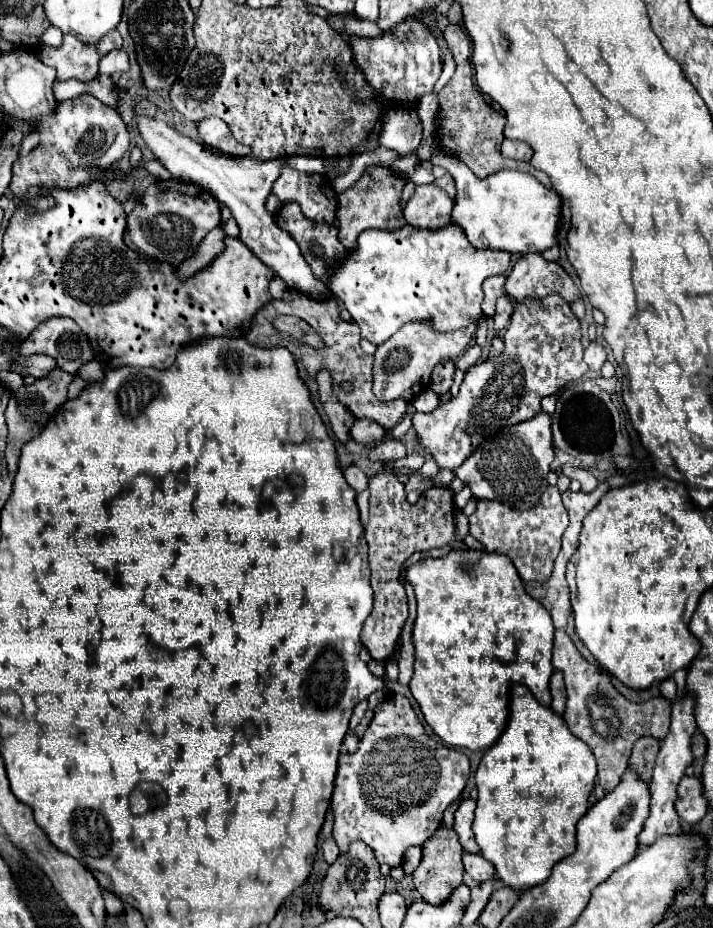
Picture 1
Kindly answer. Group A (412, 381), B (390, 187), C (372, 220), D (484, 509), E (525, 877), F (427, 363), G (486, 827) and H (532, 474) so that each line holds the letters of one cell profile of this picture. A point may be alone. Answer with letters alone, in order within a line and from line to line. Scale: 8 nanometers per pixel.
A F
B C
D
E G
H

